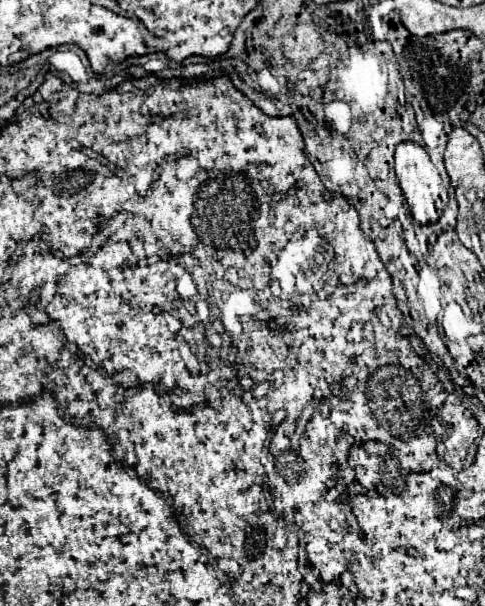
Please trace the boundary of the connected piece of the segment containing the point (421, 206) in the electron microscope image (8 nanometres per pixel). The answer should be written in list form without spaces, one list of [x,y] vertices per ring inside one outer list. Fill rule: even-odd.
[[[413,141],[399,143],[395,149],[395,175],[397,175],[397,181],[403,189],[403,197],[409,203],[413,219],[421,225],[437,221],[447,205],[447,191],[441,183],[441,175],[439,175],[437,167],[431,163],[427,151]]]

